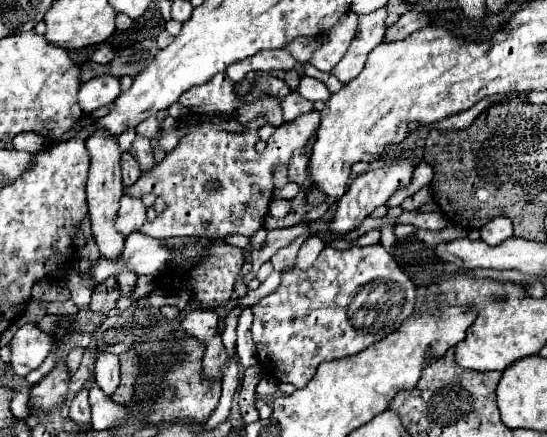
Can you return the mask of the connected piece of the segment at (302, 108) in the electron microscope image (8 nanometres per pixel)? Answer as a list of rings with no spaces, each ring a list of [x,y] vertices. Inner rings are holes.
[[[288,93],[284,99],[278,99],[284,109],[284,121],[294,121],[296,117],[314,109],[314,103],[302,99],[298,93]]]

